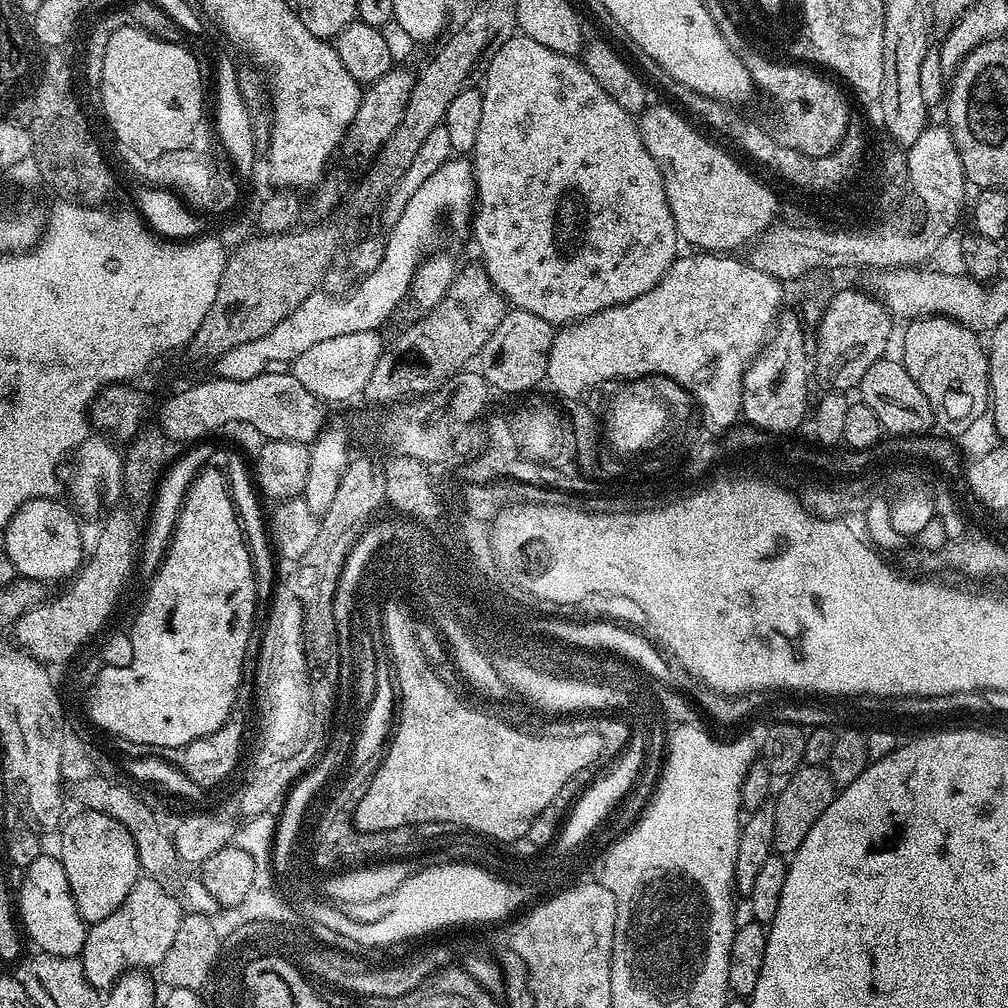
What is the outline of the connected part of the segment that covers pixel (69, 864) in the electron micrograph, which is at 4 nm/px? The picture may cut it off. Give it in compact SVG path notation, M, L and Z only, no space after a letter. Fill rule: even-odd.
M91 810L75 814L77 816L69 815L59 829L58 859L66 870L66 882L70 882L70 894L74 894L78 914L85 925L91 926L110 918L110 914L122 906L126 894L130 894L136 881L141 879L142 869L134 838L130 838L130 830L126 830L122 822Z

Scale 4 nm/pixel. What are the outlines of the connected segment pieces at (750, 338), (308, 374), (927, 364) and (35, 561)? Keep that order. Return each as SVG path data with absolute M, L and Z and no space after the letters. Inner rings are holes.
M697 251L696 256L677 255L672 264L666 270L664 277L660 279L650 290L638 298L634 298L625 304L619 304L613 308L602 310L593 316L587 316L585 320L578 320L575 324L565 324L553 335L550 346L550 358L548 359L548 375L546 377L547 387L552 387L560 396L580 396L583 392L588 392L591 388L596 388L599 384L604 384L607 380L618 380L616 382L633 381L637 377L662 375L668 379L673 379L689 393L692 397L699 415L719 434L724 434L741 419L742 413L742 378L744 371L748 369L748 364L756 353L764 347L774 325L778 320L780 308L780 288L781 281L775 280L770 274L762 274L762 270L754 270L754 266L749 264L747 259L737 257L732 254L717 254L714 252Z
M377 329L368 331L358 331L337 335L336 337L322 340L310 349L305 350L298 358L291 363L290 372L295 379L313 394L317 401L326 402L346 402L354 397L357 398L363 393L366 382L373 376L374 367L378 364L378 358L384 353L386 339L382 332Z
M923 316L907 326L902 363L918 382L918 390L926 394L935 427L941 433L956 434L952 432L964 432L975 420L985 419L990 408L988 353L981 337L945 316Z
M56 498L28 500L2 530L2 547L6 554L10 554L10 562L14 562L20 576L45 582L67 581L75 577L85 563L86 548L84 552L84 536L80 533L79 524L81 521L67 503L64 505L60 502Z

